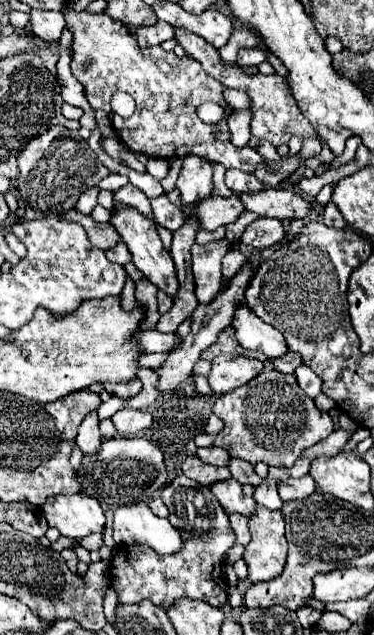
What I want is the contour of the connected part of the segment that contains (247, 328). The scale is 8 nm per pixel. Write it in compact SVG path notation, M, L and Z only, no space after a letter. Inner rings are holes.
M246 303L236 307L232 329L236 331L236 339L244 349L260 351L268 359L276 359L288 353L282 333L276 327L260 321L260 317Z

